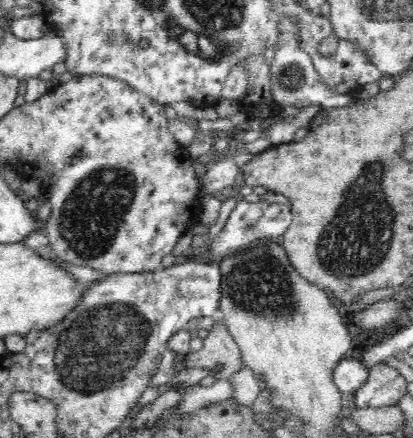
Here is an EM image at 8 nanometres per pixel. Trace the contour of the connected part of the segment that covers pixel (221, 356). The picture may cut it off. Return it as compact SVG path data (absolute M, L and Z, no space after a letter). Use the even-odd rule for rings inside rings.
M225 322L214 324L208 334L206 339L196 344L192 353L185 355L186 367L209 369L215 379L229 380L244 366L241 348L229 333Z

